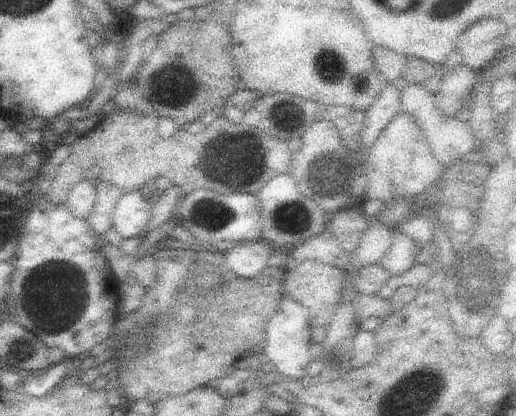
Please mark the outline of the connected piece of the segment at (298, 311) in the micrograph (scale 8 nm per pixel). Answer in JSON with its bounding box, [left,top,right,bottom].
[266,292,312,380]

